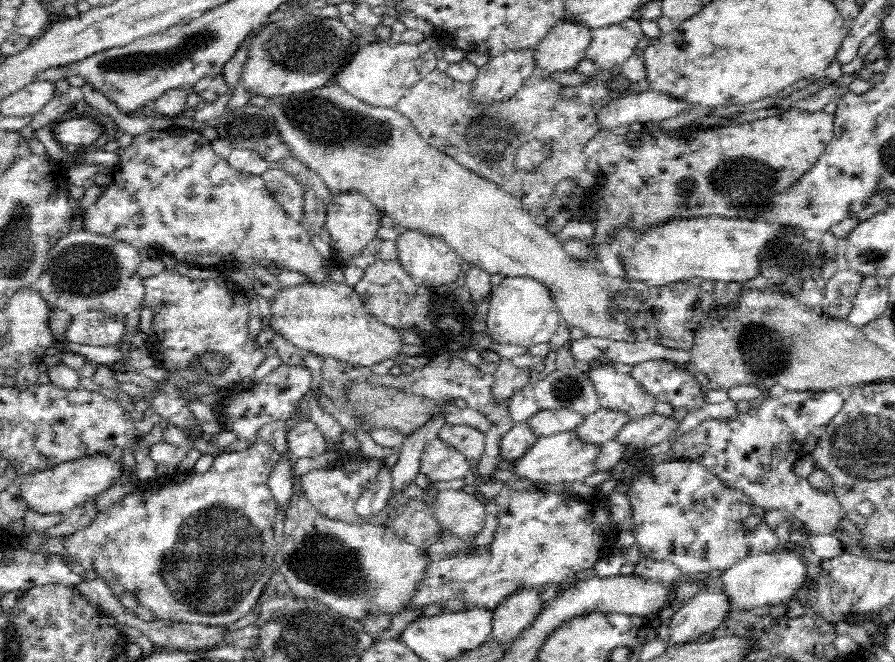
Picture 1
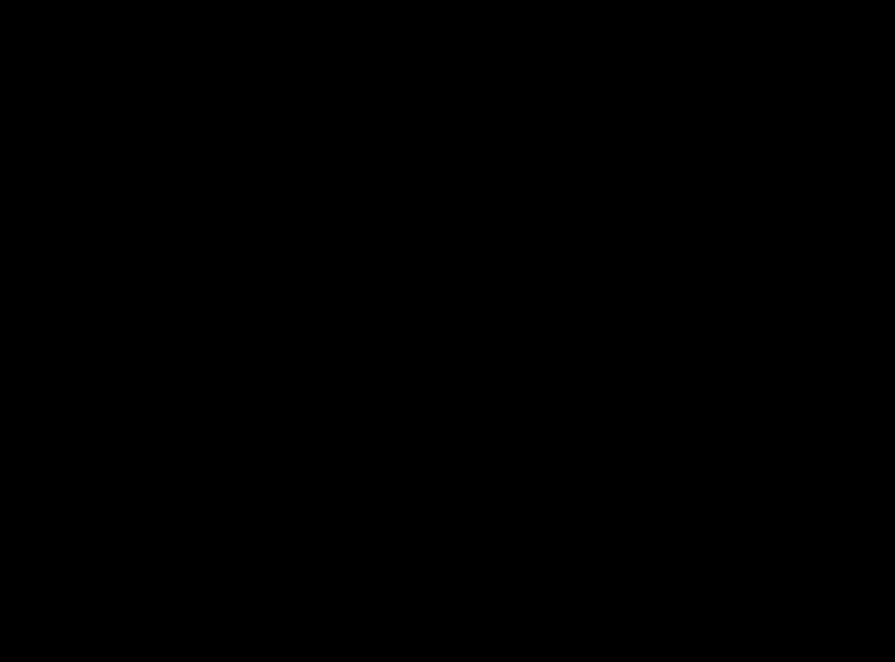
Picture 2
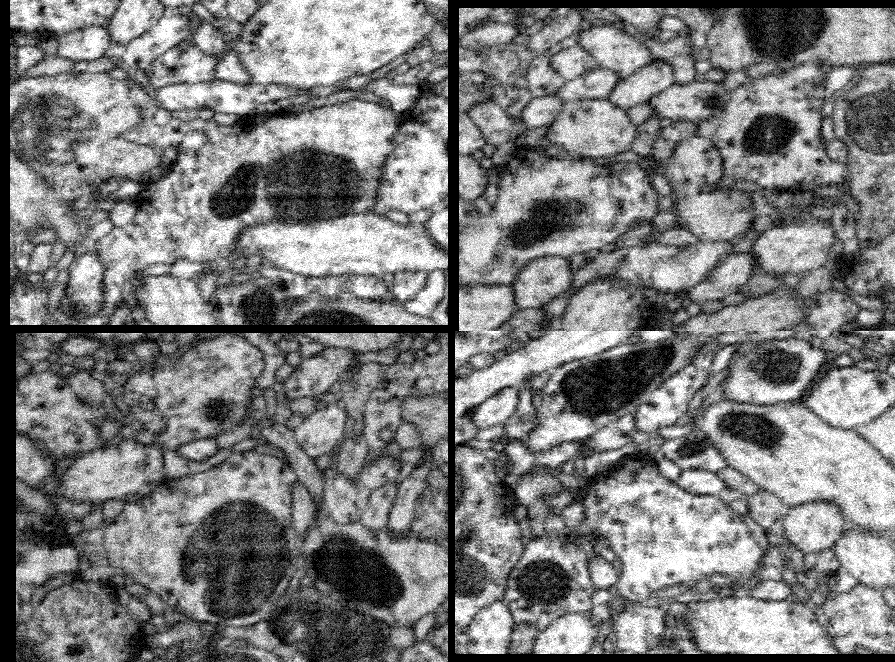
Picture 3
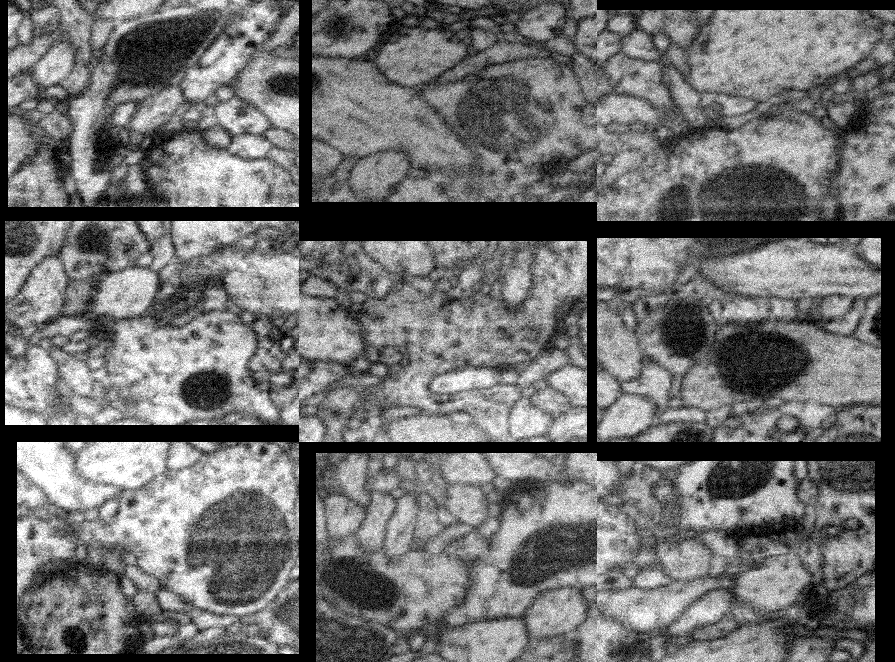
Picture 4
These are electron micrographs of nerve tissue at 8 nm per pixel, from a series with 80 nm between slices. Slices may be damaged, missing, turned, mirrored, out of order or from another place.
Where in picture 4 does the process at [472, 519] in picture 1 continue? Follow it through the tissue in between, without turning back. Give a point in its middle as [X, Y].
[466, 502]

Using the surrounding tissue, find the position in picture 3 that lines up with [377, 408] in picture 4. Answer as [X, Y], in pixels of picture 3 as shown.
[404, 390]

